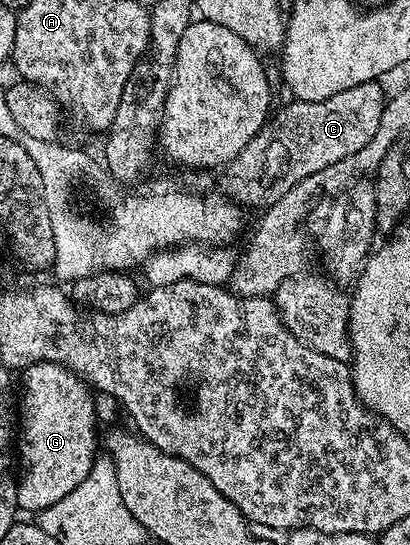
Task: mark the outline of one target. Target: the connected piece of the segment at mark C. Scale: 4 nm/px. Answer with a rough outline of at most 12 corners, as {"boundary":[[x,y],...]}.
{"boundary":[[378,81],[275,108],[224,167],[225,196],[265,211],[368,147]]}

